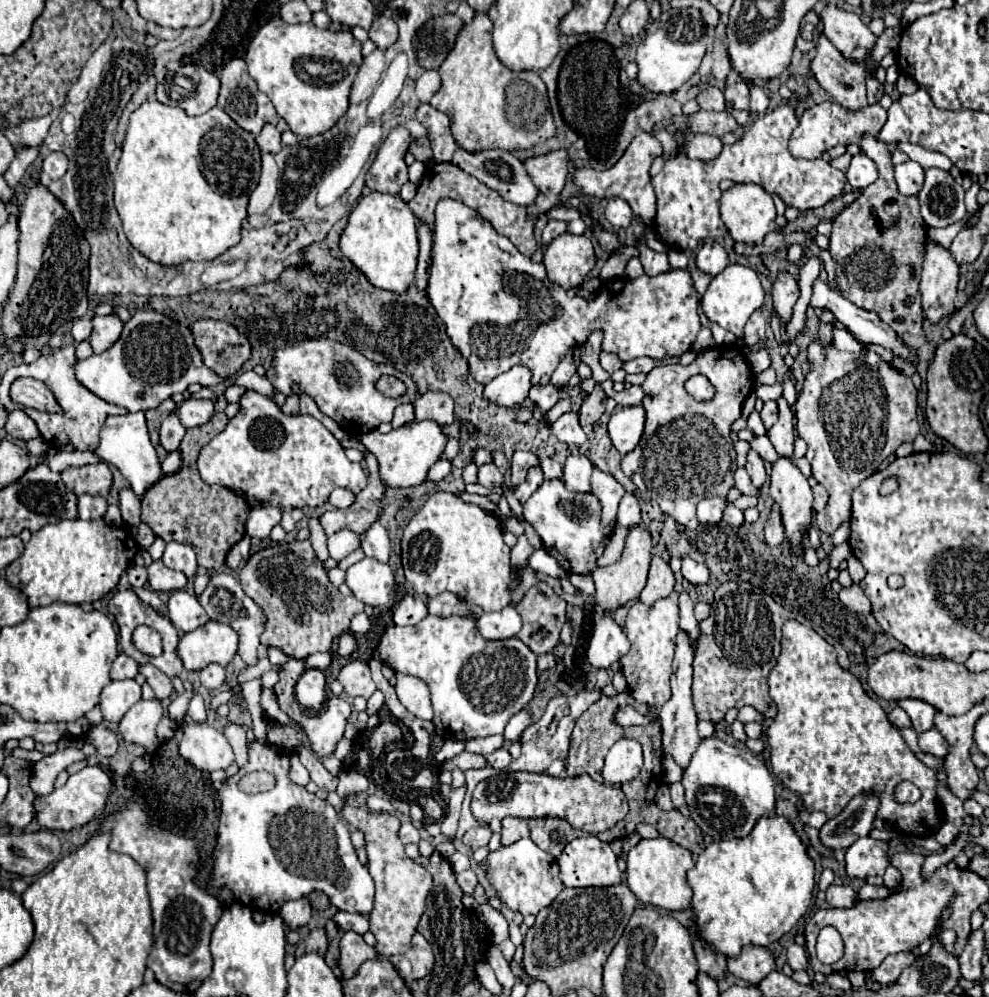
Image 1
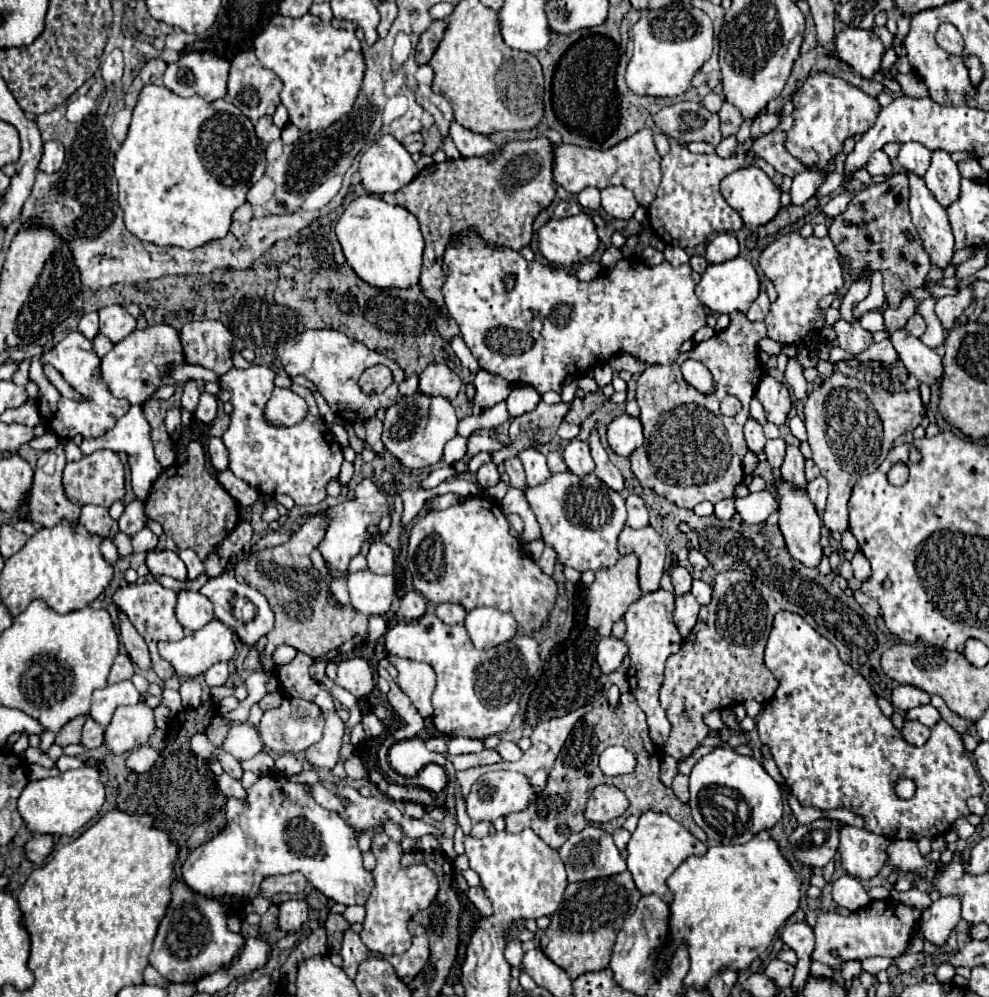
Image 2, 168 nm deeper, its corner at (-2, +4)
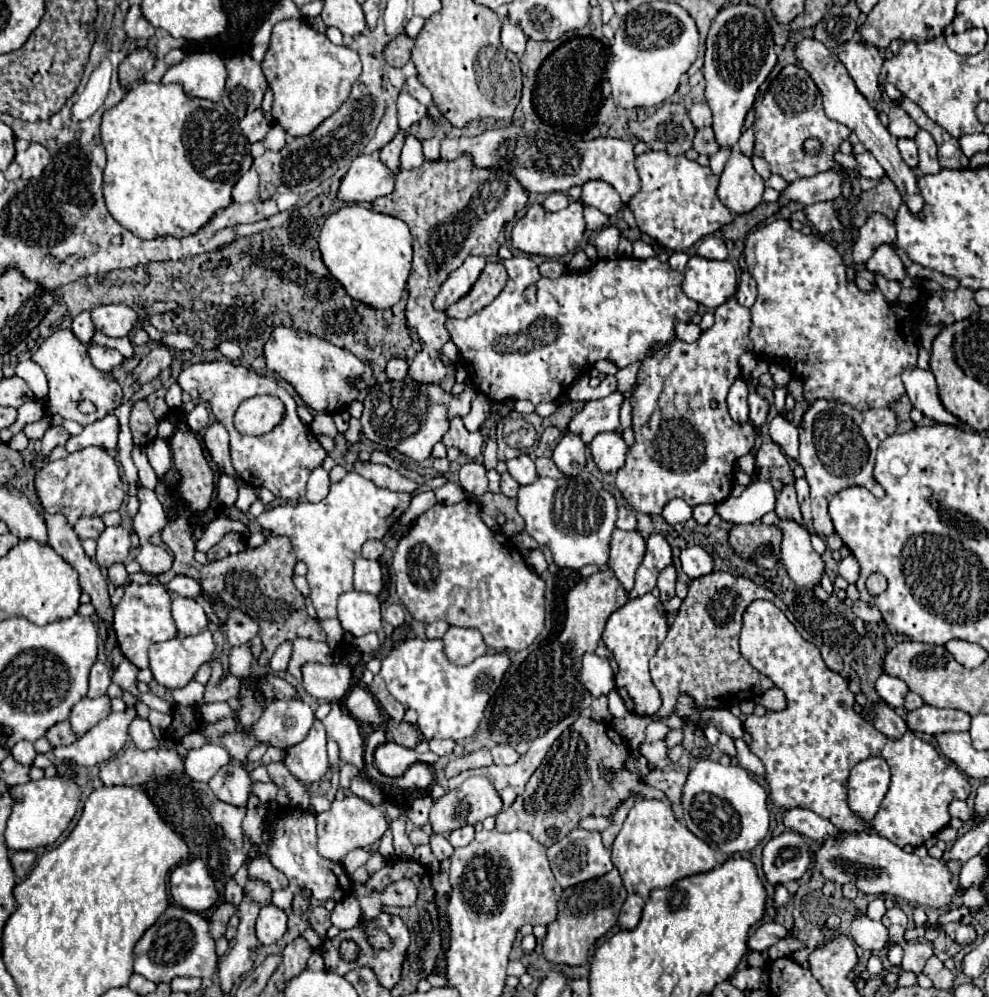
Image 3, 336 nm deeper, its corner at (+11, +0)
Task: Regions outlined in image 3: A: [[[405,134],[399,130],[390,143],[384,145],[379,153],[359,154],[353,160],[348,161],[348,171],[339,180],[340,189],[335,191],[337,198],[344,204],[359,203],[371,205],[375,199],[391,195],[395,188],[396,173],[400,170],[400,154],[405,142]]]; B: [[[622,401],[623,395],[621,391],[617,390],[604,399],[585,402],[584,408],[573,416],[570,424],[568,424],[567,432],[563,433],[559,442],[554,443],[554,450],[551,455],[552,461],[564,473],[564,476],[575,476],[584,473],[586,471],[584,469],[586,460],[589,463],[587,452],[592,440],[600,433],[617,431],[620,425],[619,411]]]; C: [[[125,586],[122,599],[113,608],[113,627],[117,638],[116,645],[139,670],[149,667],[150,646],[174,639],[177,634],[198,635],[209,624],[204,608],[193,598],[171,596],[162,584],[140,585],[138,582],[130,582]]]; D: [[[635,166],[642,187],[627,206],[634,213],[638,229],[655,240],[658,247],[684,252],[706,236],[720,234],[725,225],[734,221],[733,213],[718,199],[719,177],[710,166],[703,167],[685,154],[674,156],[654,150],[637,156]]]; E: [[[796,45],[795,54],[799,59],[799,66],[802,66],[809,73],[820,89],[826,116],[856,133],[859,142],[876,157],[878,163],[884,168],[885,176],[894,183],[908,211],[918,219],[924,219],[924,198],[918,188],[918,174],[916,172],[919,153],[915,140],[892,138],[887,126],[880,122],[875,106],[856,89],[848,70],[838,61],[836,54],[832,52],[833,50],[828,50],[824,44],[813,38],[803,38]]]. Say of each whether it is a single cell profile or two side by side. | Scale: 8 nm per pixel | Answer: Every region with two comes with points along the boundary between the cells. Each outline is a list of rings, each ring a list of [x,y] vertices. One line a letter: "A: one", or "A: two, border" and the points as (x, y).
A: two, border (378, 153), (378, 157), (395, 173)
B: two, border (567, 432), (575, 433), (587, 449)
C: two, border (172, 596), (170, 614), (177, 633)
D: one
E: two, border (897, 140), (896, 146), (901, 158), (915, 171)

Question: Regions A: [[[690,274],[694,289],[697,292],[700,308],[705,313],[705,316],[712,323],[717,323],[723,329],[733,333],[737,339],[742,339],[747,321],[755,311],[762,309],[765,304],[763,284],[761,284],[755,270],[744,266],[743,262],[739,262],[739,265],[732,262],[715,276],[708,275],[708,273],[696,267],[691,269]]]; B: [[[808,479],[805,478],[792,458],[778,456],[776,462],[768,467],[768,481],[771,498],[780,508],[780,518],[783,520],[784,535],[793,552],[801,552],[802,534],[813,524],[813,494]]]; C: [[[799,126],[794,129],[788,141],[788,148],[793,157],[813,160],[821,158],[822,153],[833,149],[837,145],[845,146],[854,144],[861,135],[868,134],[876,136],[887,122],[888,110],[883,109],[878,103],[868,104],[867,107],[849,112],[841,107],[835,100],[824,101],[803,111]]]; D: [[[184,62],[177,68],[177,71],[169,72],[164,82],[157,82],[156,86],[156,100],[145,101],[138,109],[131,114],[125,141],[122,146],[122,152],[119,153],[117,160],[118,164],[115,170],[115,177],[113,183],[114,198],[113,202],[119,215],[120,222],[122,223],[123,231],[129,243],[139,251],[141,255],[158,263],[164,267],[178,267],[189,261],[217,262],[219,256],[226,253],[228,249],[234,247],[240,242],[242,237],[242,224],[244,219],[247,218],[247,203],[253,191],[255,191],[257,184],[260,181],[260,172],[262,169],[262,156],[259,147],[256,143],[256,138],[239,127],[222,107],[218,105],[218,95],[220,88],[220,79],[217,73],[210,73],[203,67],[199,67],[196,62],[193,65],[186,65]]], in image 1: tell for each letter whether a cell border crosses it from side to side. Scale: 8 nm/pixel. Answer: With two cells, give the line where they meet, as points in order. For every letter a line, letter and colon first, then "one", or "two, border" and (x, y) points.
A: two, border (713, 276), (706, 288), (699, 300)
B: one
C: one
D: two, border (155, 100), (170, 106), (178, 106), (191, 116), (201, 114), (217, 105)

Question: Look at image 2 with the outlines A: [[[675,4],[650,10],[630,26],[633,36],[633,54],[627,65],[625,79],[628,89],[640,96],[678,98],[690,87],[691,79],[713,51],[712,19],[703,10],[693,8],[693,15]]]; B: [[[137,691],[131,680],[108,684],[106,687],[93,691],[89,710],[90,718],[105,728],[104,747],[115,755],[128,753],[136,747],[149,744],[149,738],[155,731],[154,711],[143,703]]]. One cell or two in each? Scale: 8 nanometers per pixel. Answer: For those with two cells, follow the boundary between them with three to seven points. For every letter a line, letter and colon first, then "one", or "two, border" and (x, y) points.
A: one
B: two, border (141, 700), (134, 704), (119, 706), (112, 713), (106, 728)

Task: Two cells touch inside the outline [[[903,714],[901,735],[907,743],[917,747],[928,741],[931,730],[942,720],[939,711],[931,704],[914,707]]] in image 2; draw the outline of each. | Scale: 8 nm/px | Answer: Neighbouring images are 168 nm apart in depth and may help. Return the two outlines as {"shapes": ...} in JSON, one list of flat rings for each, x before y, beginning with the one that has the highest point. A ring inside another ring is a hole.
{"shapes":[[[931,704,914,707,903,714,904,719,922,723,925,727,929,727,931,730,935,727,935,725,937,725,938,721,942,720,941,715,939,715,939,711,937,711,937,709,935,709,935,707]],[[903,720,902,728,900,729,901,735,910,745,921,747,928,741,931,735,931,729,925,727,922,723,914,720]]]}

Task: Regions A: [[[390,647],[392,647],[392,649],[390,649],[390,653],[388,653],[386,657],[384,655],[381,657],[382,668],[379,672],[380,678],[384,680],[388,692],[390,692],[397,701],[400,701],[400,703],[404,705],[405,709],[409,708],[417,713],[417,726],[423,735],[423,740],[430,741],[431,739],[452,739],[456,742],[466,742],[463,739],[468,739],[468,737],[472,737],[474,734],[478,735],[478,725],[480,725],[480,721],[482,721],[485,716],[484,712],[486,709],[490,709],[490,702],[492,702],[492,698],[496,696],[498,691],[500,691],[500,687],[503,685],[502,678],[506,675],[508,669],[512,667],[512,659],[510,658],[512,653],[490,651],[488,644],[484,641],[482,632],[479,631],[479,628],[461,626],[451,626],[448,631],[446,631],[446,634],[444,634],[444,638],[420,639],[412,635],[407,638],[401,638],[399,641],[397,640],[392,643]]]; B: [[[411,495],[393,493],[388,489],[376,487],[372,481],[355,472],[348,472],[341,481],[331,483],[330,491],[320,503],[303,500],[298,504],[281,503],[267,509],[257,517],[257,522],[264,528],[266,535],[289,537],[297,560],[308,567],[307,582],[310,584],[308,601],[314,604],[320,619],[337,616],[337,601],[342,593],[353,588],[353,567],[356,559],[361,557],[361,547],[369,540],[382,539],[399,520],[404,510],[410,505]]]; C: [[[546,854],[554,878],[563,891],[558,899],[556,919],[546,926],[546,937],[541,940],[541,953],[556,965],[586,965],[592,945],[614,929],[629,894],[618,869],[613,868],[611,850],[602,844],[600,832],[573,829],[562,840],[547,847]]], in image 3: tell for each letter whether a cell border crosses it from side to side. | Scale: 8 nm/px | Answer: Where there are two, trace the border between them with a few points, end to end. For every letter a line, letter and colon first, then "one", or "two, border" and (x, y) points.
A: two, border (443, 638), (443, 652), (456, 664), (467, 664), (489, 651)
B: one
C: two, border (612, 867), (600, 876), (563, 888)

